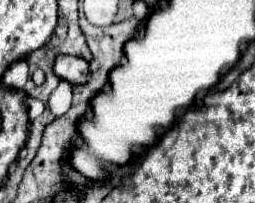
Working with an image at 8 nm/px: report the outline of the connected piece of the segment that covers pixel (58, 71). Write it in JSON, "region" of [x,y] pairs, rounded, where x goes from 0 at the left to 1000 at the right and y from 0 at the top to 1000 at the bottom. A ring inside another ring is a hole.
{"region":[[[227,276],[212,305],[212,365],[282,414],[329,414],[353,374],[345,305],[314,276]]]}

